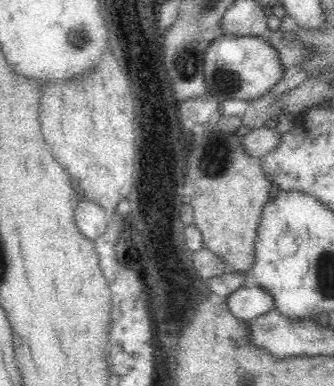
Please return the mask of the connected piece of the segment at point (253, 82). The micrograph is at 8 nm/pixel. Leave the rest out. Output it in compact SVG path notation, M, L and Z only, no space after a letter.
M224 32L215 37L204 51L203 81L208 95L224 99L257 100L269 95L269 89L284 76L277 50L258 36L243 36Z

